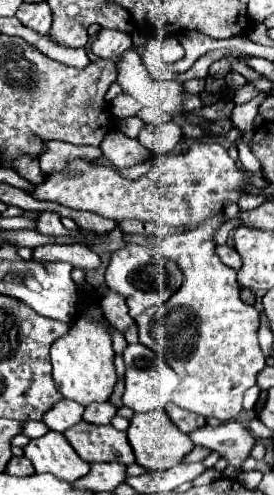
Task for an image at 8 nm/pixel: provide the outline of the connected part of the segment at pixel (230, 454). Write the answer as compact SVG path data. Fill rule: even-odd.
M236 421L222 423L218 427L202 427L202 431L190 433L190 439L196 445L208 447L212 451L218 451L222 457L230 461L228 469L222 473L226 479L238 479L240 463L250 455L250 449L254 445L254 437Z

